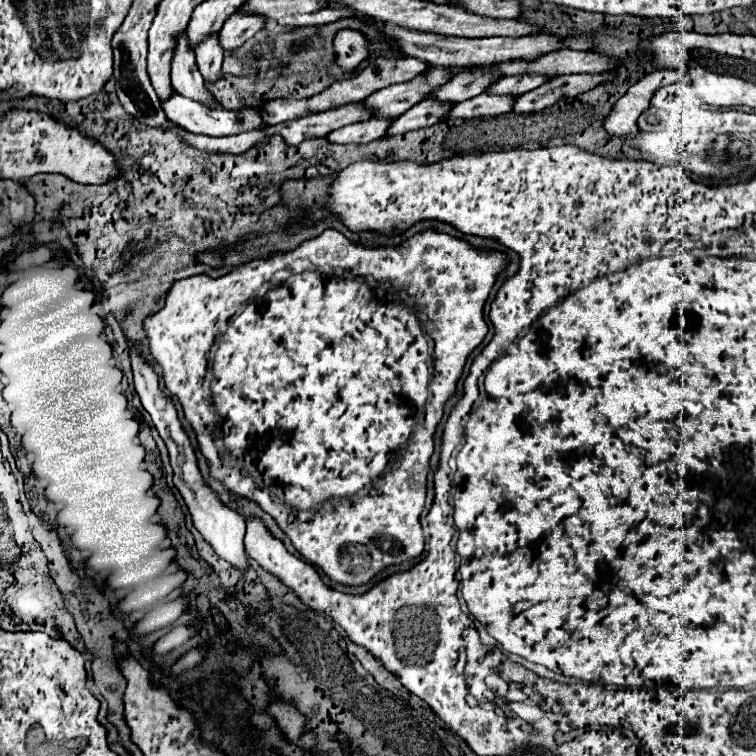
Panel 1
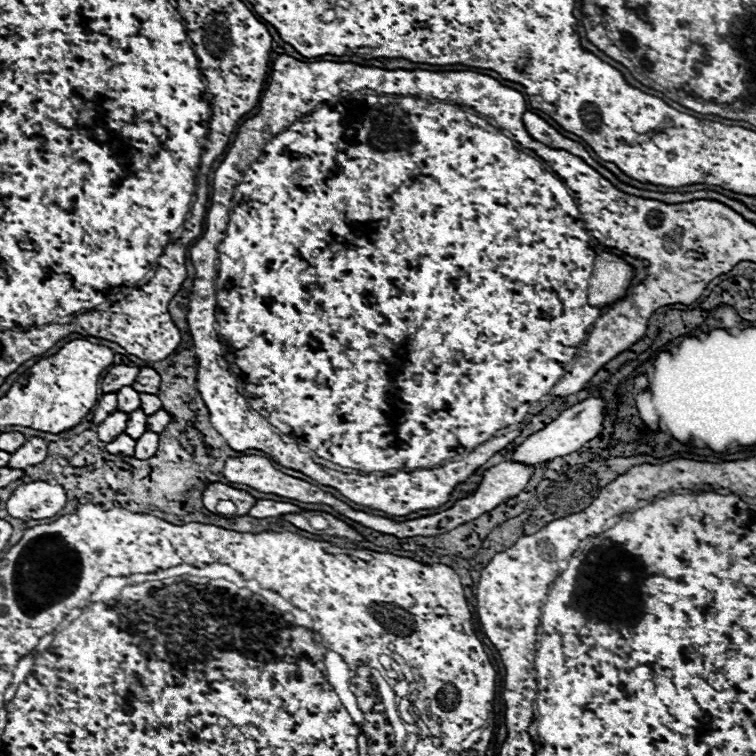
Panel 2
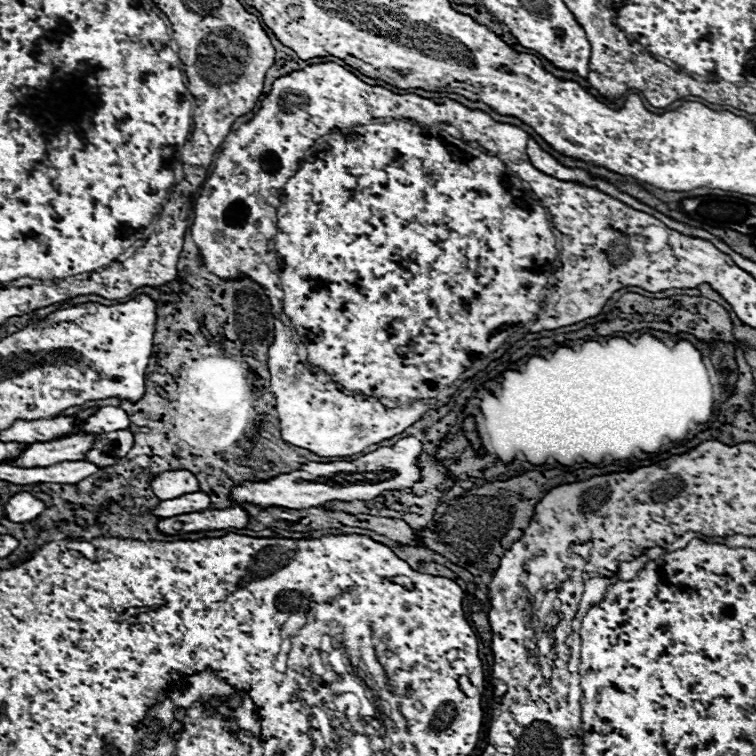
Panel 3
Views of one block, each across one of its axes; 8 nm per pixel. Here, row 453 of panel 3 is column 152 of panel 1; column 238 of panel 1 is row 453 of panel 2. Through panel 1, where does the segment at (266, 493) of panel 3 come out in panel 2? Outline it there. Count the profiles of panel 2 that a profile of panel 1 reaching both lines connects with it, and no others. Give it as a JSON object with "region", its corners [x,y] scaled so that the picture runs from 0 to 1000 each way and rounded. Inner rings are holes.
{"region":[[[780,524],[759,537],[754,537],[751,542],[746,542],[733,558],[728,558],[720,569],[704,574],[701,579],[696,579],[680,598],[677,608],[680,611],[698,611],[704,616],[712,616],[717,611],[749,603],[762,598],[765,593],[770,593],[775,585],[786,582],[788,577],[796,574],[799,569],[799,545],[802,545],[802,532],[796,524]]]}

